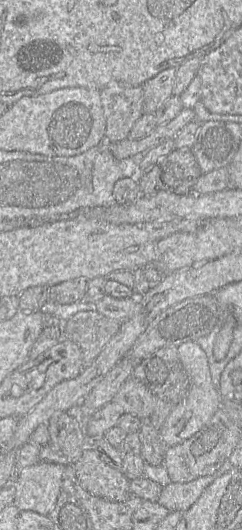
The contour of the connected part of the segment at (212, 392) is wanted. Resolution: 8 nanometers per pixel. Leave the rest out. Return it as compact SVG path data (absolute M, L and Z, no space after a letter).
M197 342L178 346L180 360L190 377L190 388L185 398L171 411L160 434L167 447L178 445L192 437L212 418L222 406L222 396L212 382L209 362L205 351Z

